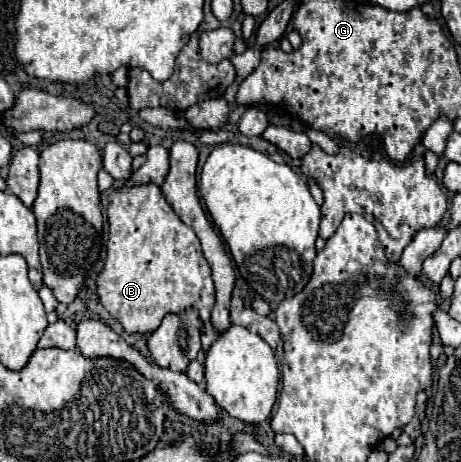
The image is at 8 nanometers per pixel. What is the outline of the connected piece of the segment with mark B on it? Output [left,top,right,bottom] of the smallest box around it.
[95,184,215,334]

